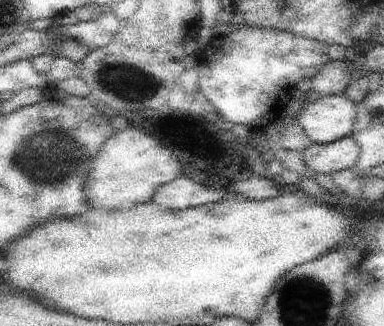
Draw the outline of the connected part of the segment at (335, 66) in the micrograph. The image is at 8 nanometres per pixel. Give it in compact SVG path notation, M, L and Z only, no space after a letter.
M327 61L325 66L314 76L312 80L312 89L319 94L318 98L325 98L329 95L341 95L349 86L350 78L356 68L351 68L345 61Z

